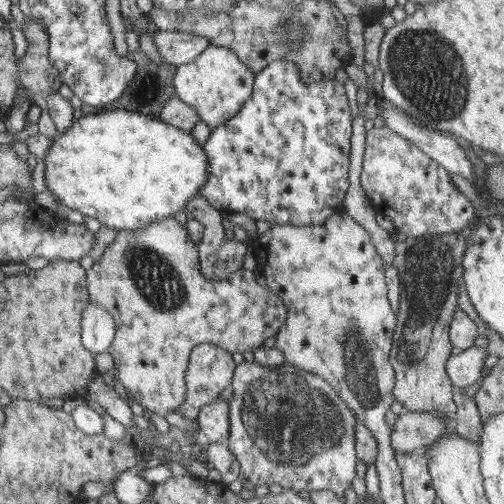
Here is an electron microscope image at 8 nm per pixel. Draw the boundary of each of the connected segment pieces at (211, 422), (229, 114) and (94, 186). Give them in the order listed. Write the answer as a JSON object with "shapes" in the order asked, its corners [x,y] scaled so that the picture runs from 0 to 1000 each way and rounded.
{"shapes":[[[[437,790],[399,810],[395,835],[417,883],[440,879],[454,885],[458,867],[456,796]]],[[[419,87],[385,123],[353,135],[349,177],[355,192],[389,214],[401,238],[427,256],[476,226],[504,188],[508,157],[506,139],[464,97]]],[[[206,214],[200,218],[187,216],[167,232],[153,228],[147,248],[117,268],[101,286],[95,306],[89,312],[91,323],[91,363],[93,373],[103,387],[111,389],[117,403],[145,415],[147,419],[159,419],[169,431],[187,433],[202,444],[202,448],[216,454],[228,454],[230,458],[274,458],[282,452],[292,452],[306,442],[323,440],[327,435],[341,435],[349,423],[357,419],[373,419],[371,407],[377,403],[377,395],[393,391],[397,377],[411,365],[411,349],[415,353],[415,315],[411,325],[411,308],[407,296],[401,290],[389,286],[389,278],[381,264],[365,258],[365,254],[353,254],[341,246],[333,246],[319,234],[294,230],[280,222],[254,222],[254,218],[214,216],[214,222],[206,222]]]]}

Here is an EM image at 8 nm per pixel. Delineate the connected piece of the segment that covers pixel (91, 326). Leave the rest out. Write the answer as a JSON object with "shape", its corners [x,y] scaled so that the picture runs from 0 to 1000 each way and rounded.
{"shape":[[[181,597],[167,619],[167,661],[171,690],[187,702],[218,698],[232,673],[232,639],[226,623],[202,603]]]}

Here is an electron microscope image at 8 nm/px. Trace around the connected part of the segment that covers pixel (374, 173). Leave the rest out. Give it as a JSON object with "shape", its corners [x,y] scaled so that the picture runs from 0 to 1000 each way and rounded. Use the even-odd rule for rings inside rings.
{"shape":[[[764,248],[744,250],[732,264],[718,359],[726,383],[740,397],[744,423],[768,431],[790,460],[802,460],[808,468],[893,464],[935,452],[929,440],[940,433],[940,413],[921,385],[905,385],[905,369],[893,361],[881,331],[873,333],[873,325],[849,304]]]}

